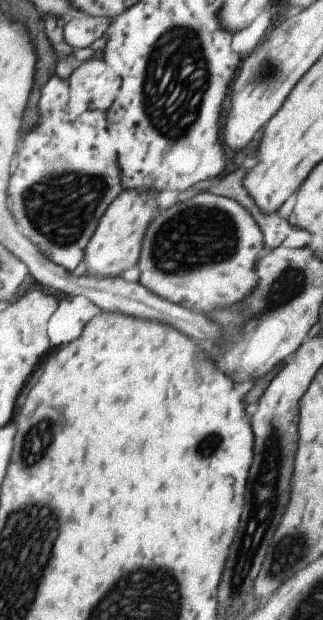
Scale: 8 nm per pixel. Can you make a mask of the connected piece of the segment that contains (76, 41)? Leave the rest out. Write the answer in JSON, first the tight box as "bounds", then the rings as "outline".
{"bounds":[64,16,114,51],"outline":[[[96,16],[72,18],[65,24],[64,41],[73,48],[73,51],[88,47],[107,33],[114,20],[114,18]]]}

